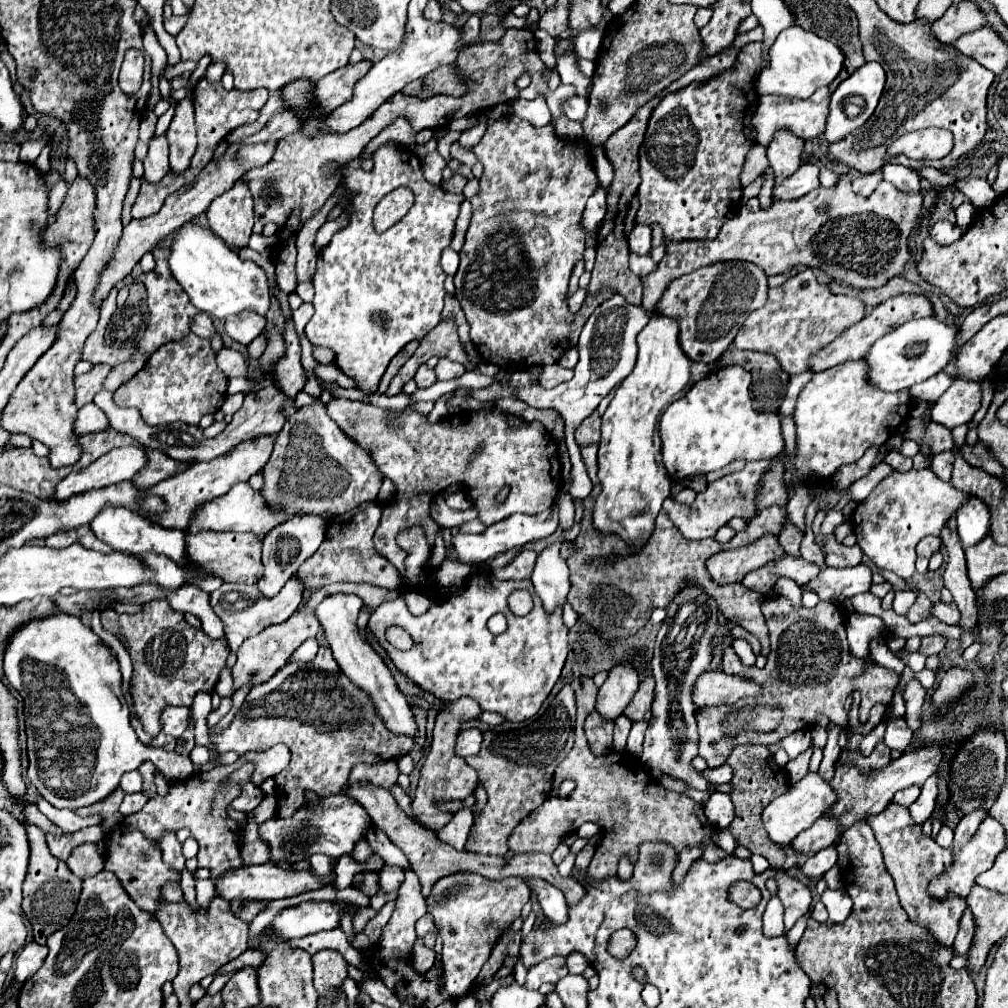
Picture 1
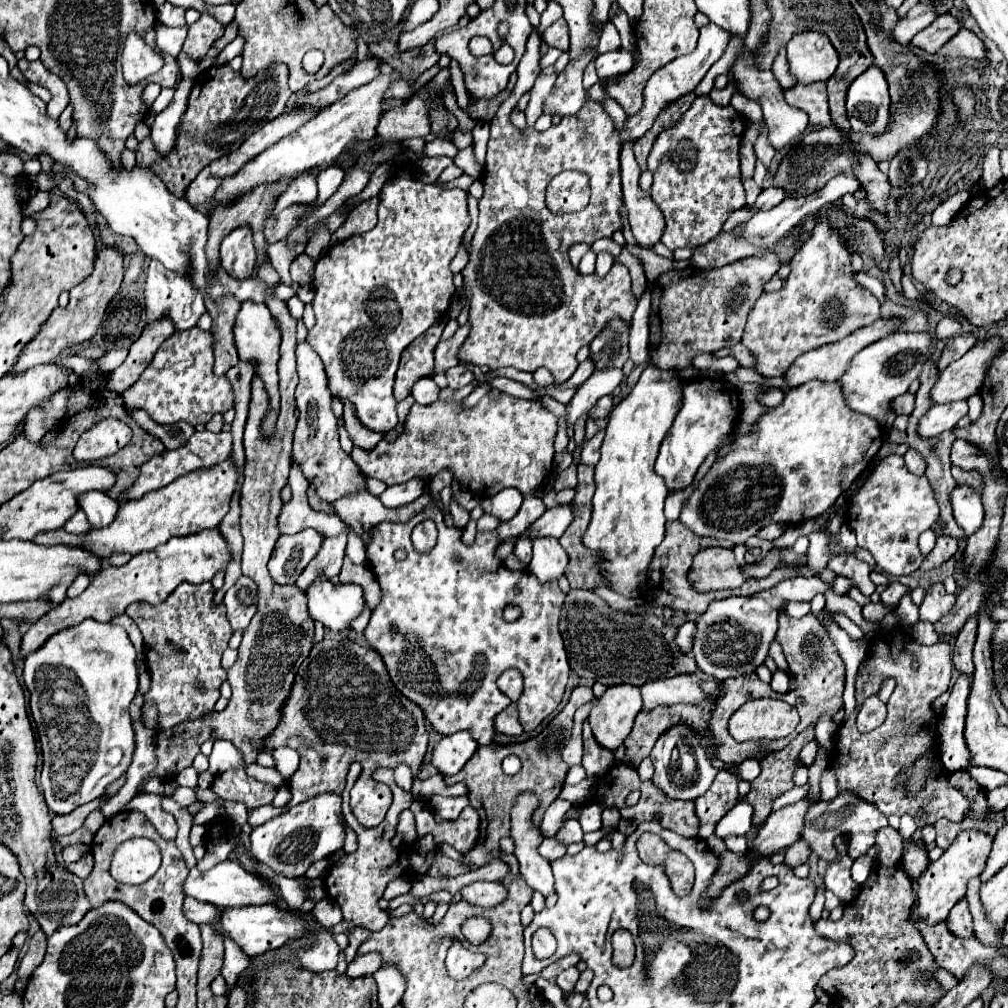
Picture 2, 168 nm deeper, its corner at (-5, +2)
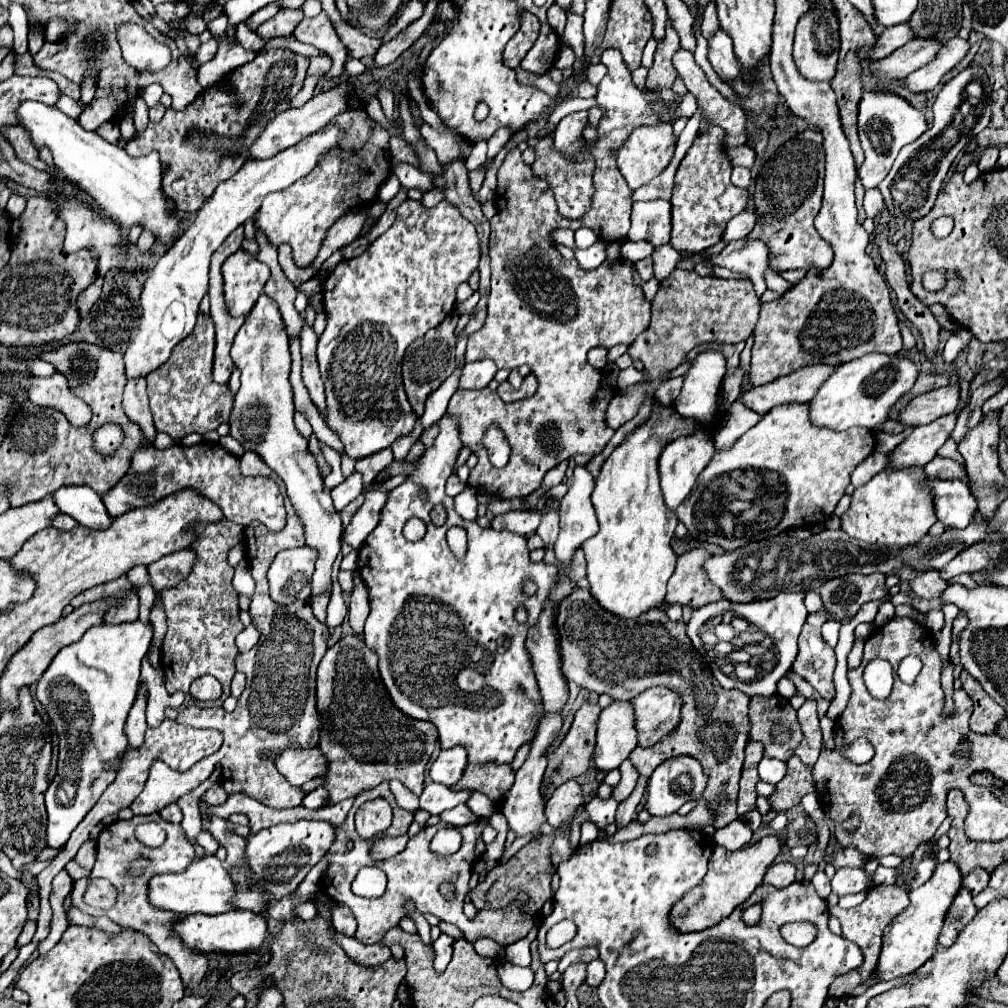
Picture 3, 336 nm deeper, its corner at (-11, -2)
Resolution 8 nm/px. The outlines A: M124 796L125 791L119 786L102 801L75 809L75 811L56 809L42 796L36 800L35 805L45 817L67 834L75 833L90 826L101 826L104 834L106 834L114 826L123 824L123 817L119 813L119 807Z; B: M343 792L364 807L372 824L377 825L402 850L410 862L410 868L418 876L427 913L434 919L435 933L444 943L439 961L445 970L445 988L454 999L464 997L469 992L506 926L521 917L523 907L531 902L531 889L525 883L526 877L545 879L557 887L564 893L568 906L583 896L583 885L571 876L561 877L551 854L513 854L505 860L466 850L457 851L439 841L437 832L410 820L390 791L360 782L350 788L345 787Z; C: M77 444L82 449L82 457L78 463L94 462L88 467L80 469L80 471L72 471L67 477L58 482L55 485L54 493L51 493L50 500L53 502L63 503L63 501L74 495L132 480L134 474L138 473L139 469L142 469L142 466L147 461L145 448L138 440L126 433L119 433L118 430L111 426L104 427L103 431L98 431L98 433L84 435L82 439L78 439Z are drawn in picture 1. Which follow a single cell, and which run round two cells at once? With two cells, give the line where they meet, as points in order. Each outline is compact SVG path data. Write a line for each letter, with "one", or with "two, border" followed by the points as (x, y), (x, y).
A: two, border (75, 811), (80, 816), (97, 813), (102, 818), (101, 825)
B: two, border (525, 879), (519, 876), (487, 879), (476, 873), (454, 872), (443, 876), (425, 898)
C: two, border (142, 448), (132, 444), (113, 447), (94, 461)

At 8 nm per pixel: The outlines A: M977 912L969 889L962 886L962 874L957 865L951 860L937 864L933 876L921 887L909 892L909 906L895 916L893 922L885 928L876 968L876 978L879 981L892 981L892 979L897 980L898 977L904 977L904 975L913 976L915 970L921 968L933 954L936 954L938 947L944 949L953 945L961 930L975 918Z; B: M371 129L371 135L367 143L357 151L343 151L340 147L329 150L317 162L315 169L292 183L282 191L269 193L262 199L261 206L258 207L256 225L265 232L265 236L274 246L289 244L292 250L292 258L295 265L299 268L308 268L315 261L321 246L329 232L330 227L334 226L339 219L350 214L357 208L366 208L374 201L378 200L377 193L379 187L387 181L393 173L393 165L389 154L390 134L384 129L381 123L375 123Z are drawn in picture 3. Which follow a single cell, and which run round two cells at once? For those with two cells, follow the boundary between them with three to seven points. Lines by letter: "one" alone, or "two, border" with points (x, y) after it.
A: two, border (961, 885), (944, 915), (944, 921), (936, 941), (939, 946)
B: one

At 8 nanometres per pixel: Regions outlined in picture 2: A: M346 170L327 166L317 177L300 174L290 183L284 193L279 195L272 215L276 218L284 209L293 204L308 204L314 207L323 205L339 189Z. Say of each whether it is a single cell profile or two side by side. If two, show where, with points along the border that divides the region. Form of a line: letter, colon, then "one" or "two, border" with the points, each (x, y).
A: two, border (317, 176), (317, 197), (309, 204)

